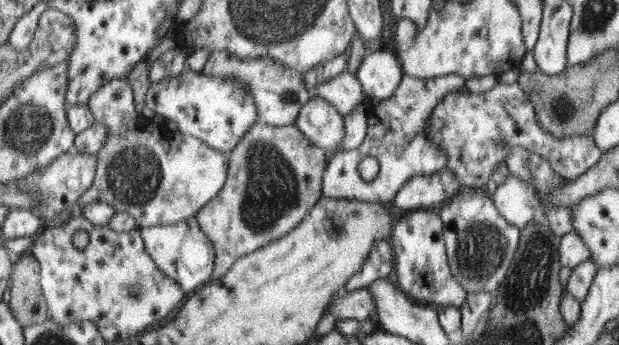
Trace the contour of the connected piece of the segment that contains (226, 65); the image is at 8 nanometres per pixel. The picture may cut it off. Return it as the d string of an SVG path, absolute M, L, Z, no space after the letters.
M217 52L209 56L201 72L205 76L216 78L236 78L242 84L246 84L257 105L259 122L269 126L294 125L297 114L312 97L304 82L304 76L297 70L276 63L274 59L262 57L243 62L243 59L231 57L226 52Z

